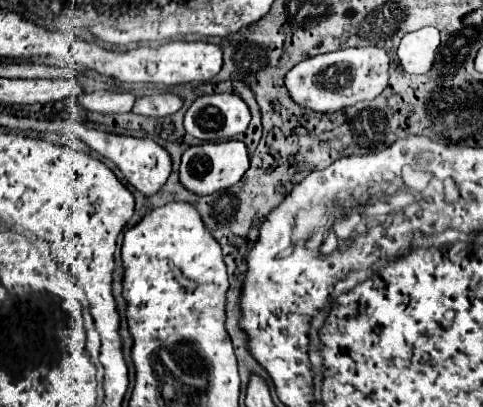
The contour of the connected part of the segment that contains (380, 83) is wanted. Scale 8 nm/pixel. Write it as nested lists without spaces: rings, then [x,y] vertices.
[[[345,48],[299,62],[287,72],[285,86],[299,106],[311,108],[315,112],[335,112],[357,102],[377,98],[387,86],[387,68],[389,56],[383,48]]]

